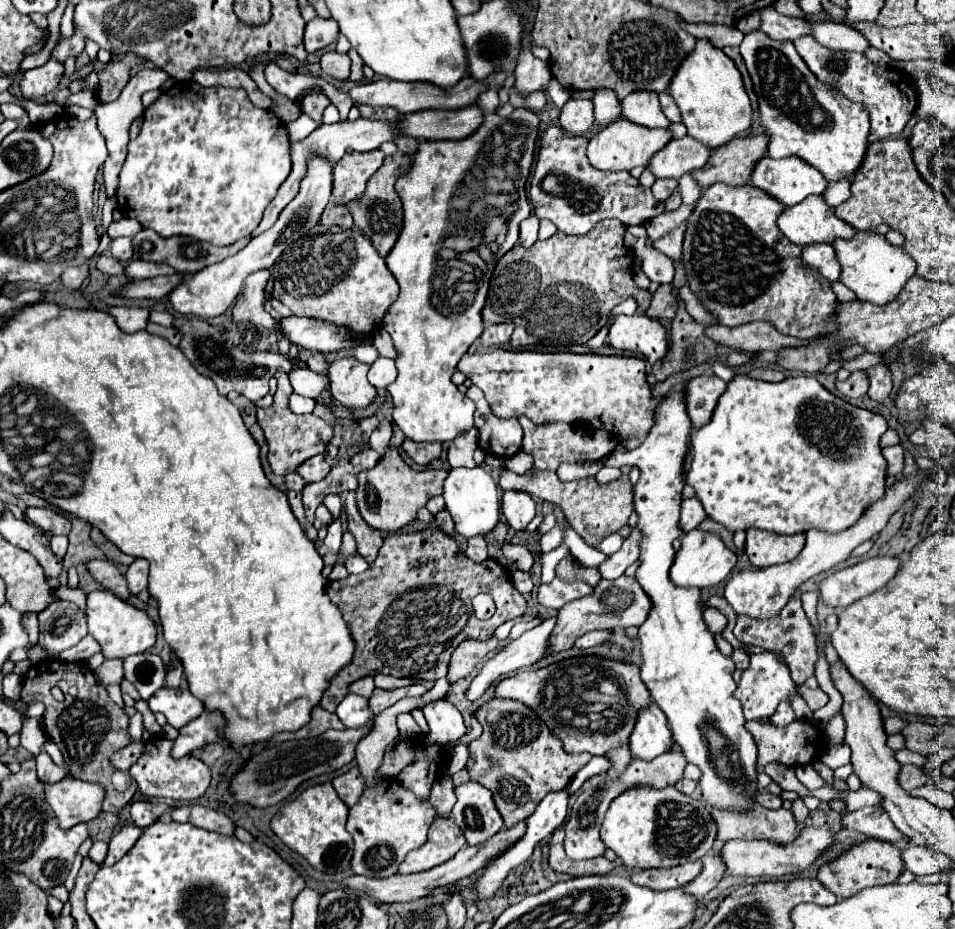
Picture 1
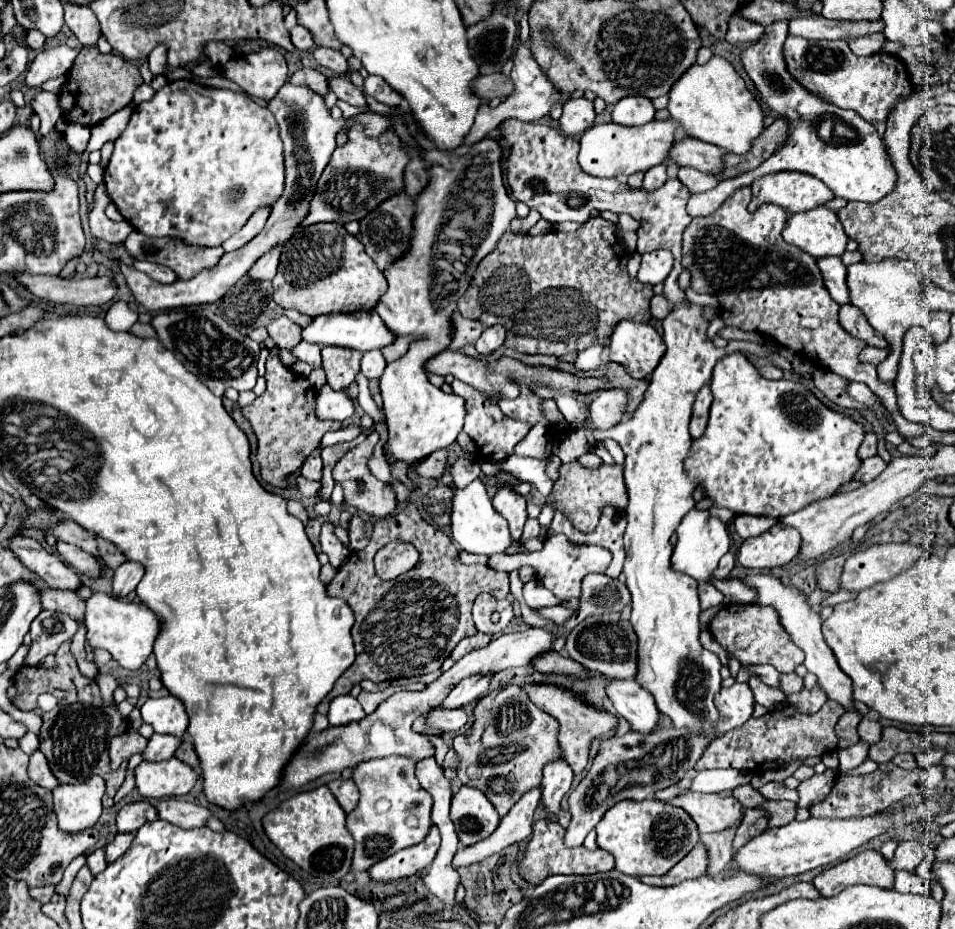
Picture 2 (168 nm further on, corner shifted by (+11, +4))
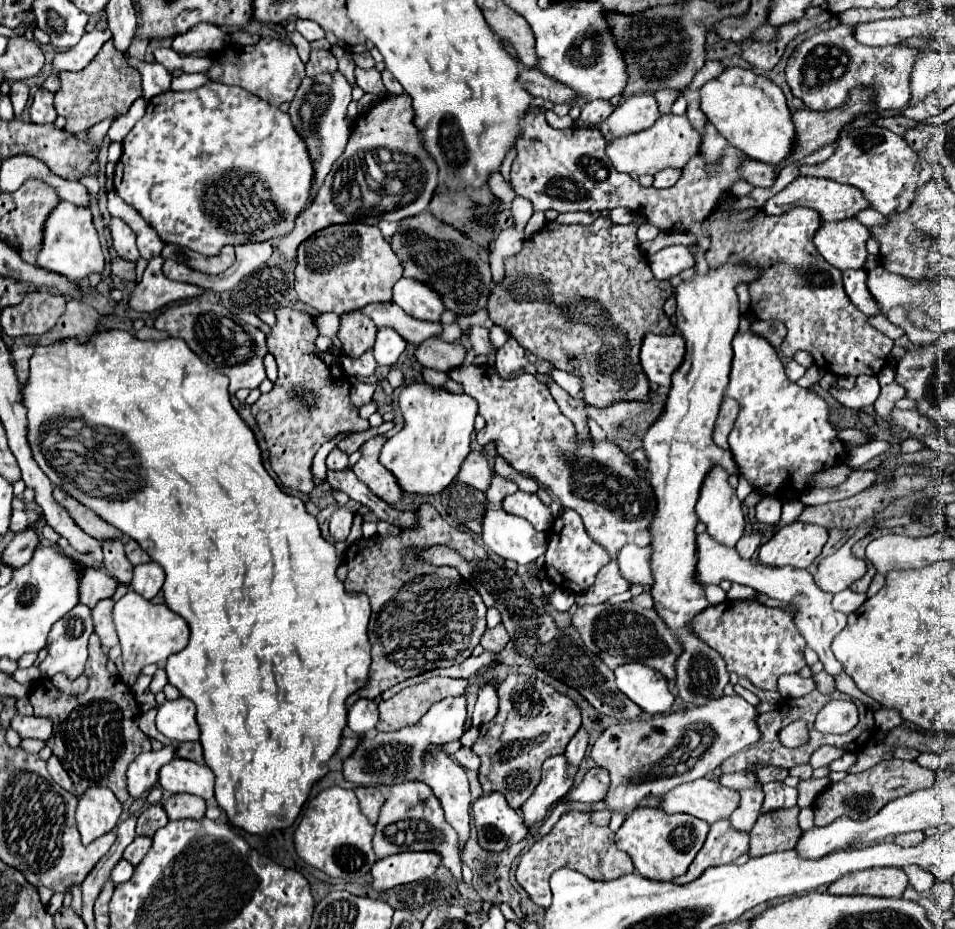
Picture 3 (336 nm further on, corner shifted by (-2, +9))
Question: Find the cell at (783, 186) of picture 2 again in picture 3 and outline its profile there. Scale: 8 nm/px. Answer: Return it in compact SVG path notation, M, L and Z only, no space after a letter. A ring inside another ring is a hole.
M799 176L797 180L793 180L785 190L781 190L779 194L775 194L773 198L767 200L767 204L763 206L763 210L767 214L785 214L789 208L793 206L807 206L813 208L821 214L821 218L825 222L839 222L839 220L847 220L847 218L855 218L861 210L871 208L871 204L863 198L863 194L853 188L853 186L845 186L845 184L837 184L837 182L829 182L827 178L805 178Z

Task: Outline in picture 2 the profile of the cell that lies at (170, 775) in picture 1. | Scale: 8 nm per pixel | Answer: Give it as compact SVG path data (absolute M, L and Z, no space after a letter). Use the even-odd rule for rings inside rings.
M172 757L168 761L142 761L134 769L136 789L142 797L178 797L186 795L198 779L198 773Z

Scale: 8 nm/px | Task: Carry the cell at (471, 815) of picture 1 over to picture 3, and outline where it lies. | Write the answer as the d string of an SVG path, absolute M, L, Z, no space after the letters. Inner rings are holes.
M501 794L481 796L473 804L471 814L477 828L477 842L487 852L501 852L507 846L529 838L529 828Z

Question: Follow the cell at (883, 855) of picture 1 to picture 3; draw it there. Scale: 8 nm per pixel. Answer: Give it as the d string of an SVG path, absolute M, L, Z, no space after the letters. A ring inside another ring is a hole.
M861 870L857 874L847 874L845 878L833 882L827 892L835 896L877 896L877 898L901 898L907 888L909 878L903 870Z

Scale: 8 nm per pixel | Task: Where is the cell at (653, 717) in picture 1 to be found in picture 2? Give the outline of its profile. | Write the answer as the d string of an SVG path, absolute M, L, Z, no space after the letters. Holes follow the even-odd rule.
M614 679L608 685L608 697L620 717L630 723L630 729L640 735L650 735L658 725L658 711L654 699L648 691L640 689L634 679L622 681Z

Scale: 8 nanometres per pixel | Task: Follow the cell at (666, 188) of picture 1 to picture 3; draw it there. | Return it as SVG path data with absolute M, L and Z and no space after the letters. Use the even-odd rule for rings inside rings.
M673 168L661 170L661 172L655 174L653 186L655 186L655 188L669 188L669 186L673 186L673 184L679 180L679 176L681 176L681 170L673 170Z

